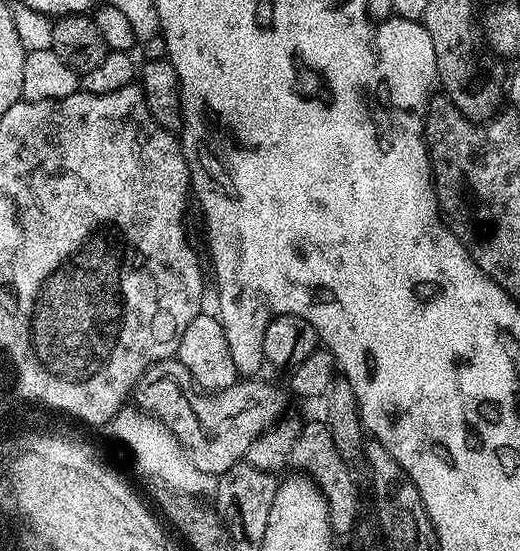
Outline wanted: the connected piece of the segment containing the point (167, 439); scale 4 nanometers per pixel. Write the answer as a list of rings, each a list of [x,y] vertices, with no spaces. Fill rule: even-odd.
[[[134,406],[130,407],[114,417],[112,429],[114,428],[115,438],[134,455],[139,470],[151,481],[159,479],[172,486],[173,490],[201,498],[213,497],[217,490],[218,477],[200,470],[190,461],[166,423],[151,413],[143,412]]]

